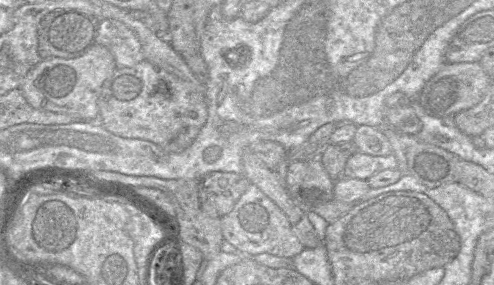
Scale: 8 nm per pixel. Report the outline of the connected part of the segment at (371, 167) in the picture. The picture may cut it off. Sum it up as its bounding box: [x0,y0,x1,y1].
[343,151,398,180]

